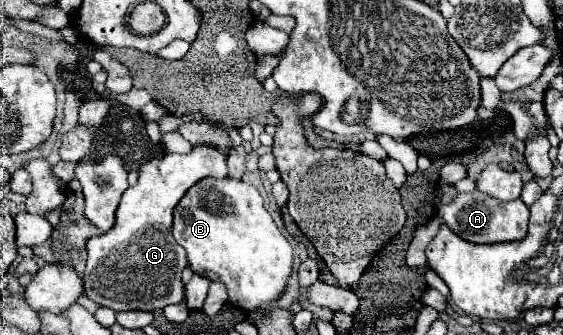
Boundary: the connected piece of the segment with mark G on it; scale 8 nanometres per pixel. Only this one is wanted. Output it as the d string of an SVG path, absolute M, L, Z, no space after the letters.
M196 144L190 154L166 154L162 158L152 158L140 166L138 184L128 188L116 210L116 224L110 232L90 238L88 264L84 274L84 290L90 300L100 306L108 306L116 312L120 310L146 310L158 312L168 304L182 302L182 270L186 266L186 250L172 236L172 210L182 200L182 196L204 178L226 178L228 176L228 152L212 144Z

